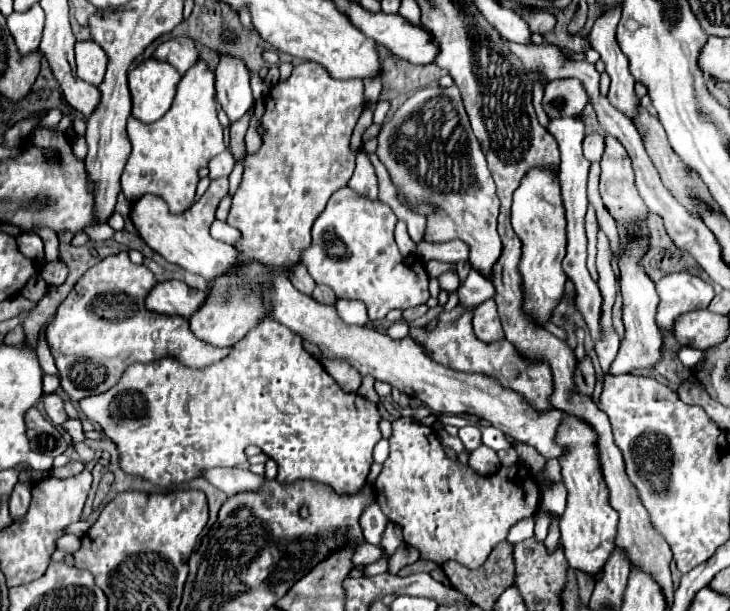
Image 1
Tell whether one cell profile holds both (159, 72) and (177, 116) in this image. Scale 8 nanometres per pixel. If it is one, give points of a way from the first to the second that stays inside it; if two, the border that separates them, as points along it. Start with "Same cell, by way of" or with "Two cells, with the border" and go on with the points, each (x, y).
Two cells, with the border (132, 115), (145, 124), (152, 124), (160, 120), (173, 105), (177, 86), (181, 81), (182, 75)

